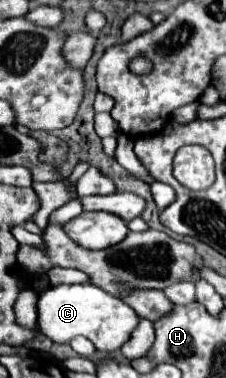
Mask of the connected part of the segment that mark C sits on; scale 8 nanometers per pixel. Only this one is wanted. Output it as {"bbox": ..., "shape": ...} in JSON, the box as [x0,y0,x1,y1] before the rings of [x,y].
{"bbox":[38,284,138,352],"shape":[[[58,284],[38,292],[38,328],[44,336],[54,342],[70,342],[76,336],[92,340],[96,350],[112,352],[118,350],[132,334],[138,324],[138,314],[124,304],[120,298],[104,292],[102,288],[86,284]]]}

